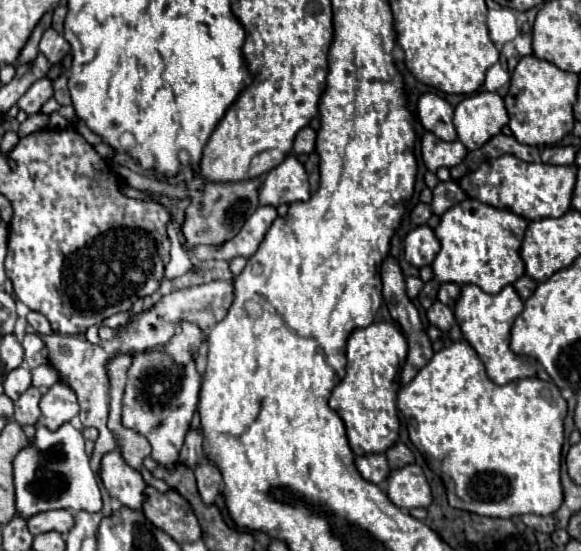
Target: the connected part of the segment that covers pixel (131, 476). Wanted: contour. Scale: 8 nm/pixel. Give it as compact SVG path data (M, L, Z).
M114 449L106 453L102 459L102 483L112 497L116 497L122 505L140 511L142 503L146 501L146 481L134 469L130 469L120 451Z

